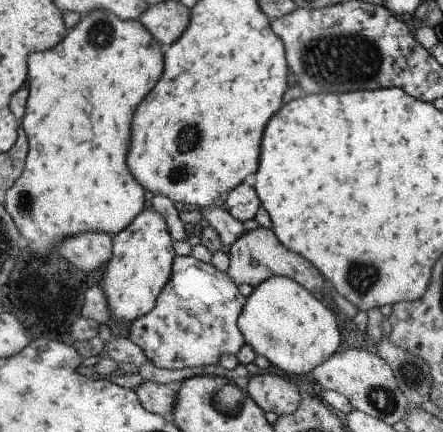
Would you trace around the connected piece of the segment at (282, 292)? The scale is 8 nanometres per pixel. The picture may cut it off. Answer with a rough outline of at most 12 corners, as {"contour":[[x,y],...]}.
{"contour":[[269,276],[237,318],[255,355],[307,375],[341,345],[332,311]]}

